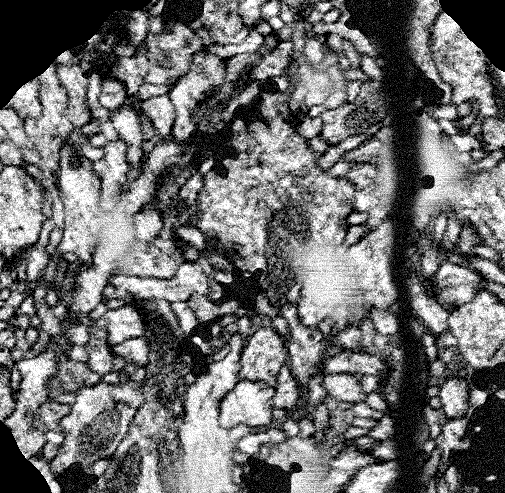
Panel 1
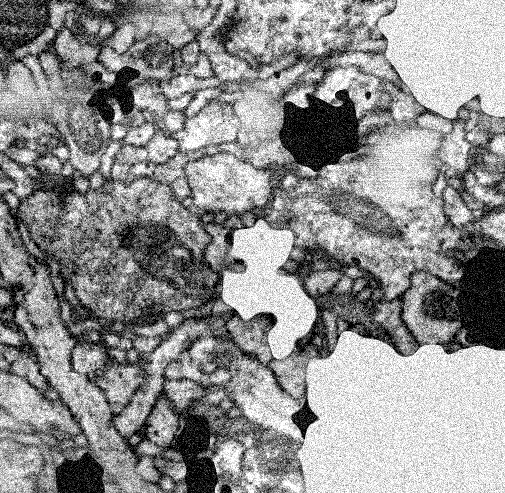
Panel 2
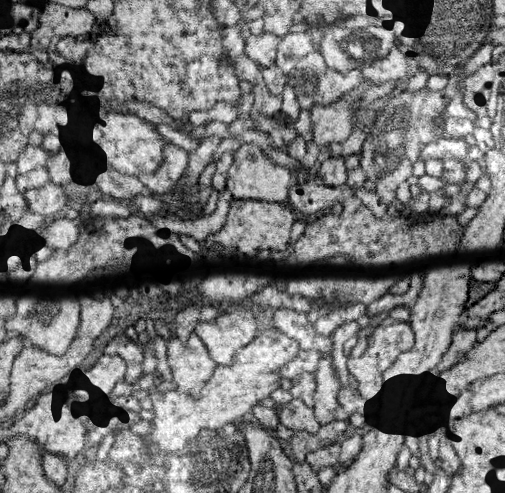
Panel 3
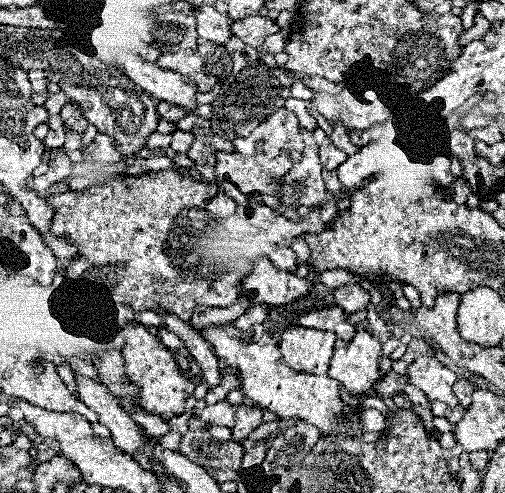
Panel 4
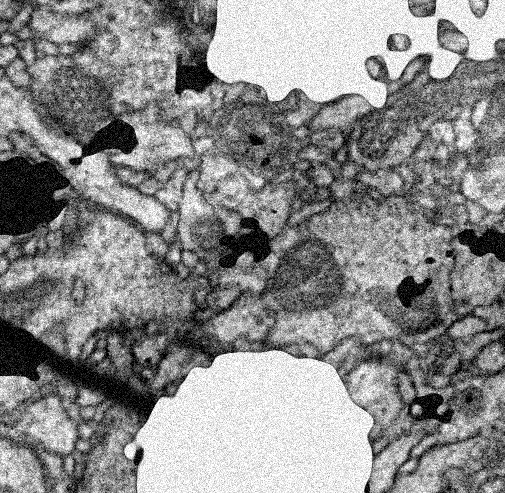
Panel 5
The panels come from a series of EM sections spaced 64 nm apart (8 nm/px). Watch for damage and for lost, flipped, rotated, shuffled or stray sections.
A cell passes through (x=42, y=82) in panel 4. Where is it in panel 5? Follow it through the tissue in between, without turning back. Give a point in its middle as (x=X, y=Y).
(x=465, y=134)

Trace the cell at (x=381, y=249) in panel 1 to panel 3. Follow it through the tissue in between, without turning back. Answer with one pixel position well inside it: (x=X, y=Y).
(x=254, y=226)

